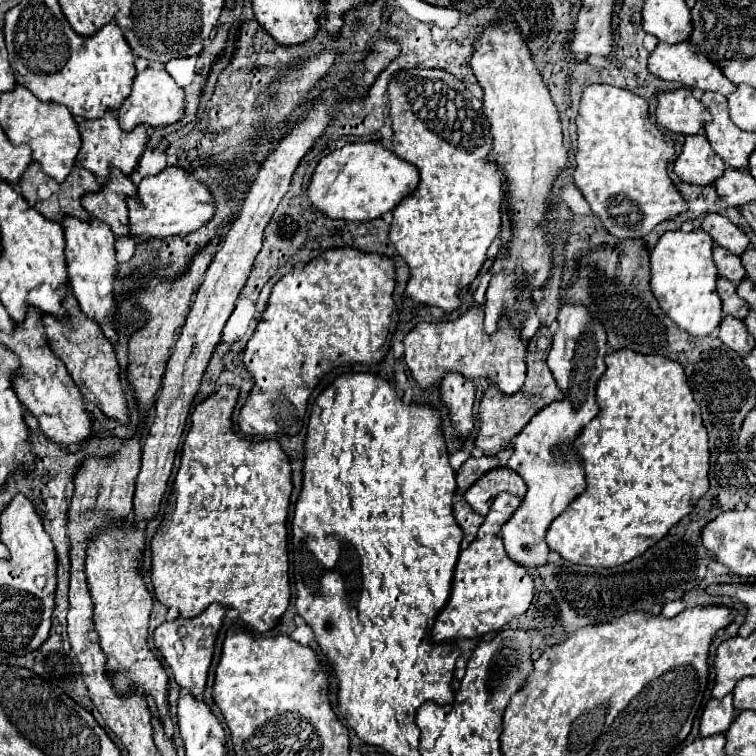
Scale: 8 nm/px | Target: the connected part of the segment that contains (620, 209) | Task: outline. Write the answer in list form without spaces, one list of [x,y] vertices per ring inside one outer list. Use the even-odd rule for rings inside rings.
[[[592,84],[584,90],[580,110],[576,116],[578,126],[578,152],[576,152],[576,170],[574,182],[592,212],[602,220],[604,228],[620,240],[640,240],[648,236],[654,226],[664,220],[676,218],[686,212],[686,202],[676,190],[674,182],[668,176],[668,162],[674,156],[674,142],[670,136],[664,136],[652,122],[648,114],[648,102],[638,94],[604,84]]]

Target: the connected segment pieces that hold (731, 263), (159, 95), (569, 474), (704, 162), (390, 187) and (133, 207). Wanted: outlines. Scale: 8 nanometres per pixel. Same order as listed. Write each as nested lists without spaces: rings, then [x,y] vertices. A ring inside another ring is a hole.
[[[720,246],[714,248],[714,262],[716,262],[722,278],[728,278],[734,284],[740,284],[746,278],[746,270],[744,270],[740,258],[736,254],[728,252],[726,248],[720,248]]]
[[[146,68],[144,72],[138,72],[126,104],[122,104],[122,108],[118,110],[118,122],[126,132],[134,130],[138,124],[146,124],[150,128],[170,126],[180,122],[182,118],[184,118],[184,90],[162,68]]]
[[[562,304],[558,310],[558,330],[552,338],[548,366],[564,394],[564,400],[546,406],[528,422],[528,426],[512,440],[514,452],[508,460],[508,468],[522,476],[528,492],[522,506],[502,526],[502,540],[506,554],[528,570],[548,564],[550,548],[544,540],[548,526],[568,508],[574,498],[586,490],[582,460],[576,454],[560,456],[556,448],[558,444],[574,442],[582,428],[598,414],[596,384],[606,370],[606,354],[608,342],[602,322],[582,304]]]
[[[688,136],[682,148],[682,154],[674,162],[674,174],[698,186],[714,184],[726,170],[726,164],[714,154],[706,136]]]
[[[378,142],[346,144],[320,160],[312,176],[308,196],[310,202],[330,218],[342,220],[374,220],[392,212],[402,198],[412,194],[420,182],[418,168],[404,162]]]
[[[168,166],[156,176],[148,176],[138,186],[138,200],[128,198],[130,210],[130,232],[138,238],[168,238],[190,234],[208,224],[216,212],[214,196],[208,186],[196,180],[180,166]]]

